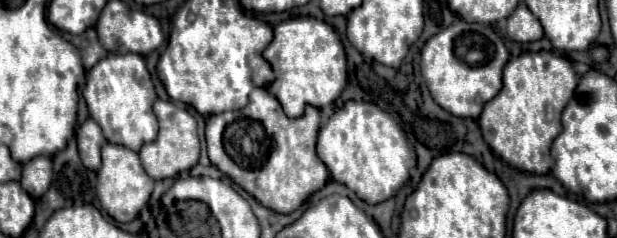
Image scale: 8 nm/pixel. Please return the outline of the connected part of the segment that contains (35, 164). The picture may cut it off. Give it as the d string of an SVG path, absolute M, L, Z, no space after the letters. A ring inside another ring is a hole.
M34 157L24 165L22 171L22 189L30 193L30 197L40 199L52 181L52 159L50 157Z

